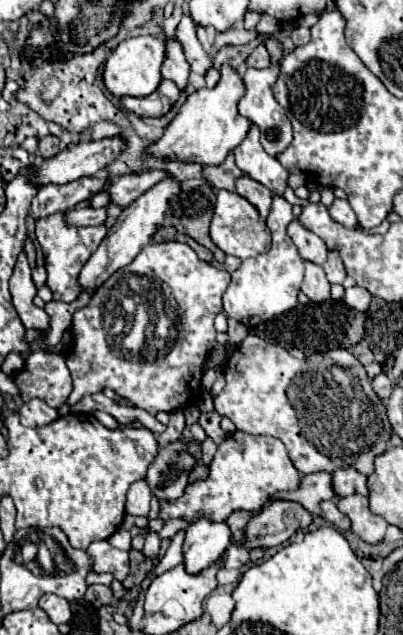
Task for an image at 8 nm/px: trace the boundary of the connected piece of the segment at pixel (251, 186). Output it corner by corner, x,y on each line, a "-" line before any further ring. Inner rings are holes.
241,176
241,178
237,178
235,188
237,188
237,194
241,194
245,200
249,200
249,202
259,210
259,214
261,214
263,218
269,214
273,194
271,194
263,184
255,182
255,180
249,178
249,176

